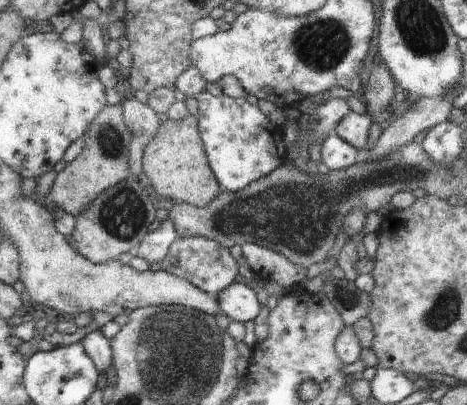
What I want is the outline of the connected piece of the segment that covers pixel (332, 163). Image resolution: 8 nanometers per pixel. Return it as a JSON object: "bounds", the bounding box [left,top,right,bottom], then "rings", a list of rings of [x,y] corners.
{"bounds":[320,133,358,171],"rings":[[[333,133],[322,142],[320,158],[330,171],[339,171],[358,163],[358,153],[357,148]]]}

